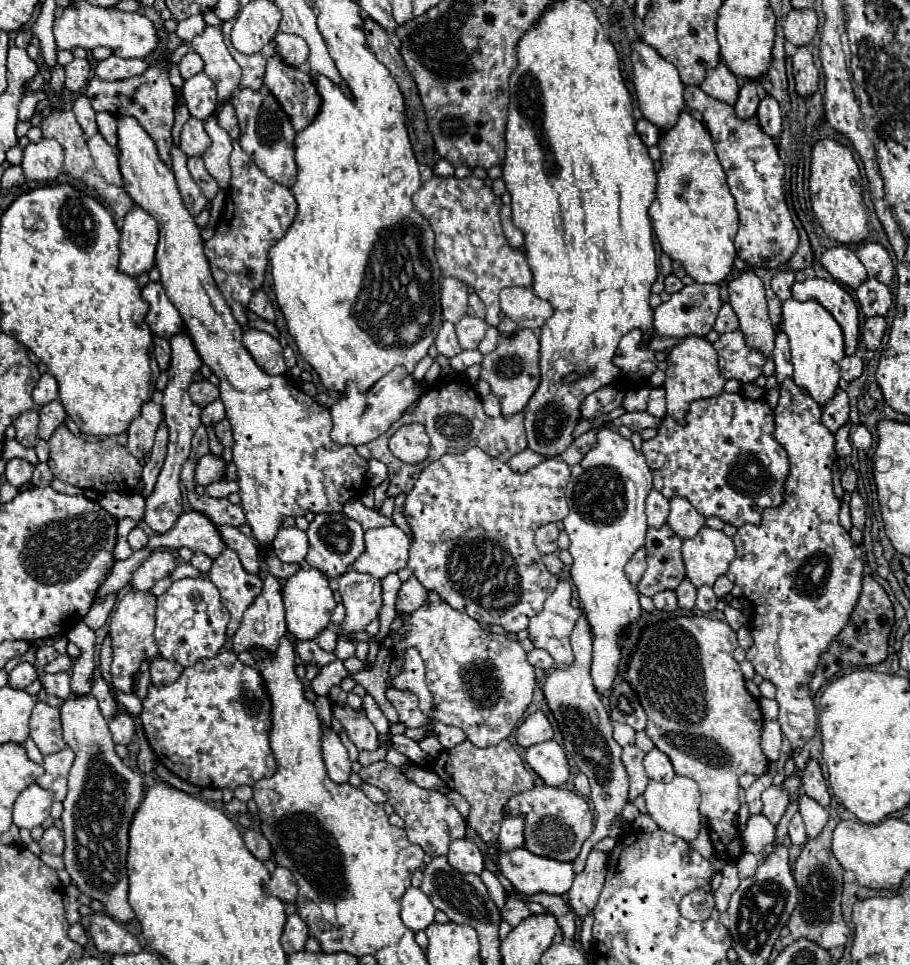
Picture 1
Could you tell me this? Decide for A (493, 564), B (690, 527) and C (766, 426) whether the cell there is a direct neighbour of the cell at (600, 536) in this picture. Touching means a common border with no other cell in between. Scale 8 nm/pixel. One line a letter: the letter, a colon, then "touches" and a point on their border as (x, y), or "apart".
A: touches (566, 496)
B: apart
C: touches (649, 468)

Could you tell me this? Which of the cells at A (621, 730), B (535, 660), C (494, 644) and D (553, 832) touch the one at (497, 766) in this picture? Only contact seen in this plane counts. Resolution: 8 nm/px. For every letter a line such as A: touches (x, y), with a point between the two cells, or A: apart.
A: apart
B: apart
C: touches (484, 747)
D: touches (512, 795)

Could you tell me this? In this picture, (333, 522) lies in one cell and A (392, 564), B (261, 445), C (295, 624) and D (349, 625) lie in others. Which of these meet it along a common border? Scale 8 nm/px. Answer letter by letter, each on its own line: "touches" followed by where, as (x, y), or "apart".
A: touches (363, 551)
B: touches (328, 513)
C: touches (318, 571)
D: touches (343, 573)

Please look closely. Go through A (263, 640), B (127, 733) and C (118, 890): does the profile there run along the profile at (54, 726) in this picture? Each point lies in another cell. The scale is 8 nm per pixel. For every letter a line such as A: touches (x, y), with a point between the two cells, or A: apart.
A: apart
B: apart
C: touches (61, 727)

